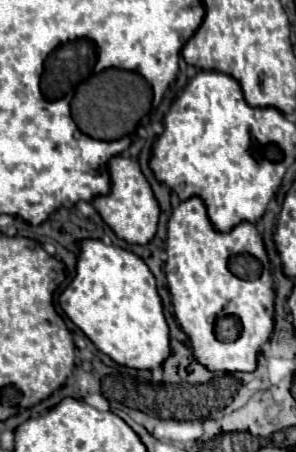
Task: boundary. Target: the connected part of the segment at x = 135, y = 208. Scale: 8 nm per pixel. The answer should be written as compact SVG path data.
M114 156L108 164L110 168L110 192L106 196L96 196L92 200L94 208L102 216L102 220L114 230L114 234L130 244L148 244L156 234L160 206L152 194L150 184L146 182L144 174L136 160L126 156Z

